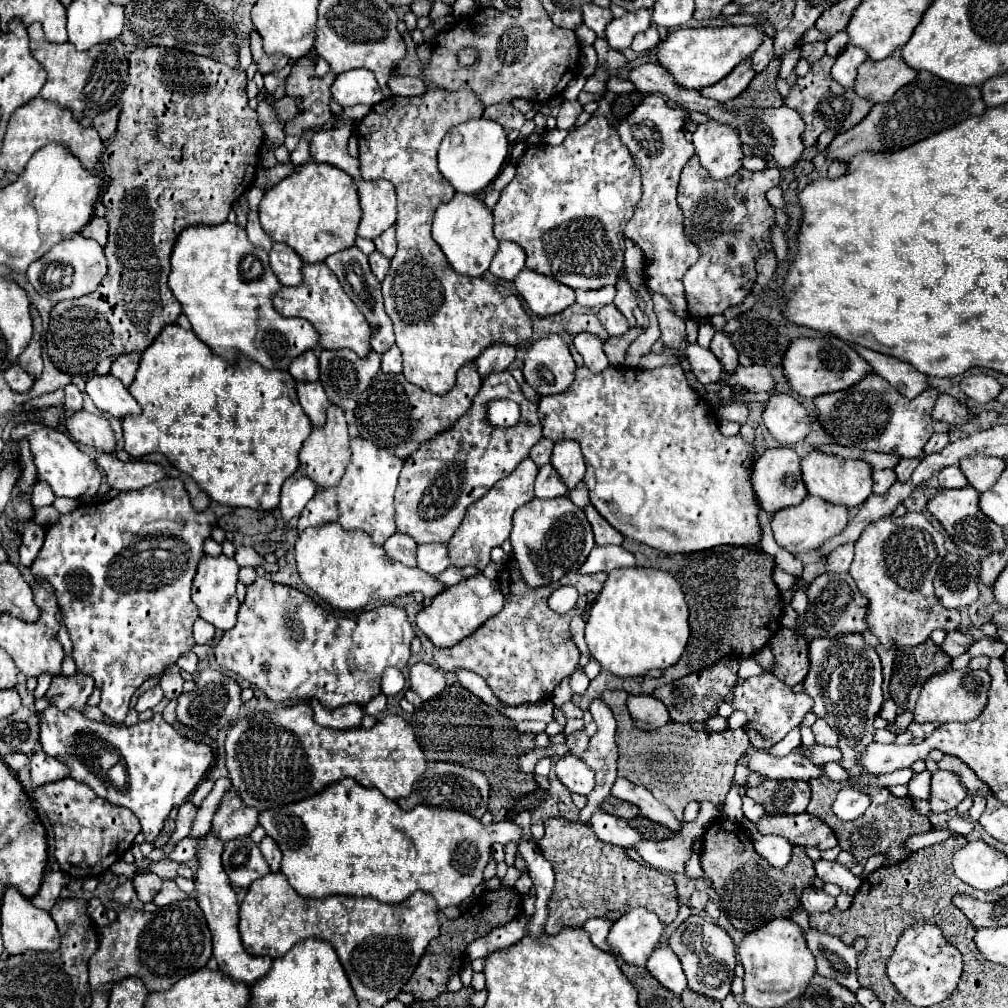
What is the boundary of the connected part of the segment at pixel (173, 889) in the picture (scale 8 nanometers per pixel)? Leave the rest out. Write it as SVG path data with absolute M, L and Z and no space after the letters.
M163 879L161 891L155 895L153 903L155 903L157 907L165 907L165 905L169 905L169 903L183 901L183 899L189 899L189 897L191 897L191 895L183 893L183 891L177 887L177 883L175 883L175 881L171 881L171 879Z

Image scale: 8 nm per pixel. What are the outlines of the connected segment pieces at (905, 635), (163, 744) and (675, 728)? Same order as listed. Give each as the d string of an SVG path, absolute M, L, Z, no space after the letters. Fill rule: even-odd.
M905 513L903 517L887 515L887 519L879 519L879 523L871 523L865 527L861 537L855 543L855 559L851 563L851 577L855 579L859 591L869 599L867 625L879 637L879 643L885 649L907 647L923 643L933 629L943 629L947 633L959 627L959 611L947 609L939 603L933 593L933 575L947 555L943 547L943 535L931 525L931 521L923 513Z
M49 707L41 713L39 727L43 751L67 765L75 781L89 785L109 803L131 809L141 821L145 841L149 843L153 843L163 831L163 823L171 809L183 805L195 791L213 761L211 747L181 737L169 723L163 721L161 715L153 715L145 723L141 721L133 727L125 727L91 721L77 709L61 711L57 707ZM115 765L125 769L123 785L109 783L107 773Z
M605 691L601 695L611 707L617 721L617 745L619 745L619 777L629 779L635 785L643 785L653 793L657 801L663 801L677 819L683 819L683 809L689 801L713 801L725 803L725 795L731 789L737 759L747 751L749 739L743 729L725 729L719 733L693 731L689 723L673 723L655 731L641 731L635 727L627 711L625 691Z

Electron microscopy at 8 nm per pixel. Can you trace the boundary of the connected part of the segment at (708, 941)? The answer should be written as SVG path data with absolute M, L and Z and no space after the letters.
M691 915L669 939L669 947L679 957L689 989L723 1001L731 993L731 981L735 977L735 945L731 937L715 923L709 923L707 917Z

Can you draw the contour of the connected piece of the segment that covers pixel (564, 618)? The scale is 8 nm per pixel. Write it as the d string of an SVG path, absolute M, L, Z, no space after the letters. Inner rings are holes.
M509 555L505 563L509 565L503 567L499 577L499 585L505 595L503 609L495 617L491 617L487 623L483 623L483 627L479 627L475 635L461 639L455 647L435 649L433 659L441 671L455 673L461 667L481 675L491 687L491 691L495 693L495 697L507 705L515 707L523 703L549 701L557 683L569 677L575 671L575 665L579 663L579 651L575 643L571 641L569 621L573 619L573 615L581 615L587 609L587 603L585 603L587 591L599 593L607 579L607 573L579 575L577 571L571 571L559 583L531 591L523 583L515 559ZM561 585L573 585L579 591L577 605L565 615L551 611L547 605L549 595L555 591L555 587L561 587Z

